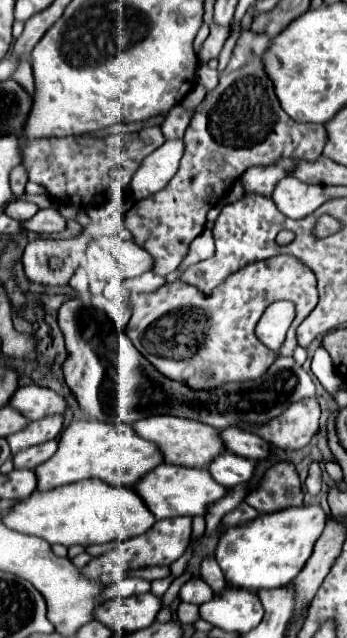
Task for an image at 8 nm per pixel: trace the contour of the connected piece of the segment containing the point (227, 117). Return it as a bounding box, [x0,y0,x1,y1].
[124,31,328,277]

